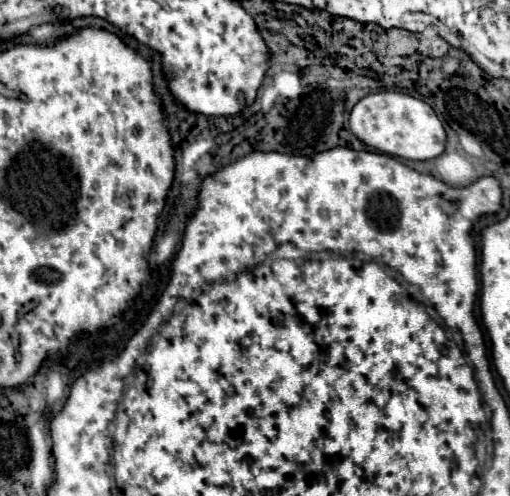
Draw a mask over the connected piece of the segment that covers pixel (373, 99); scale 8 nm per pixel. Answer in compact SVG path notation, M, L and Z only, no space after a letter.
M381 91L363 97L353 107L349 125L353 135L361 139L365 145L393 157L425 161L435 159L445 151L447 135L435 111L425 101L399 91Z

